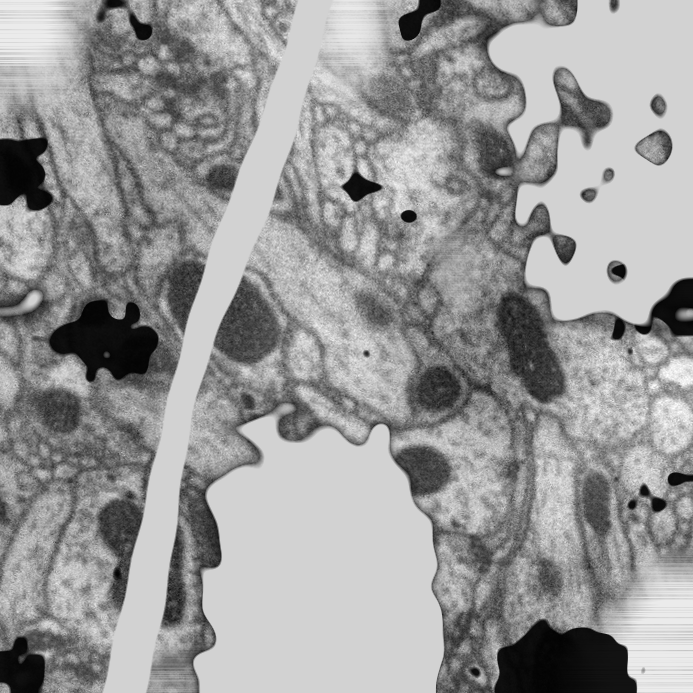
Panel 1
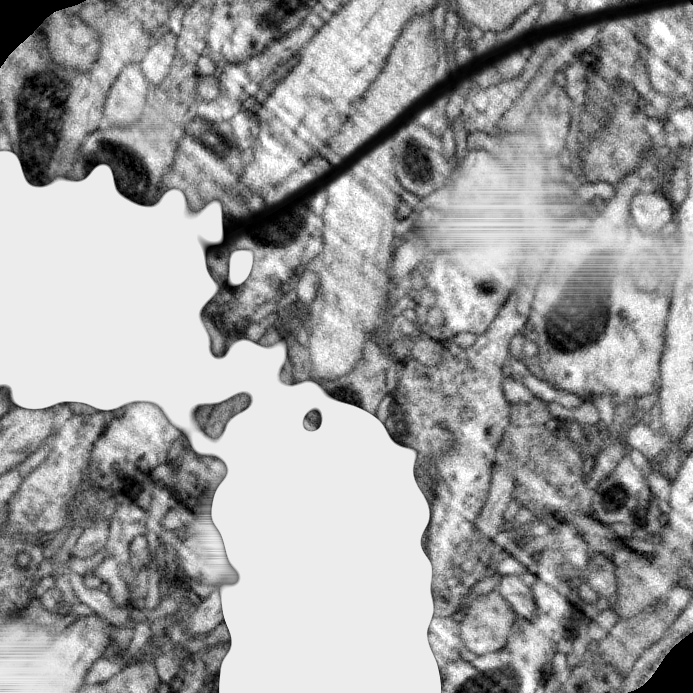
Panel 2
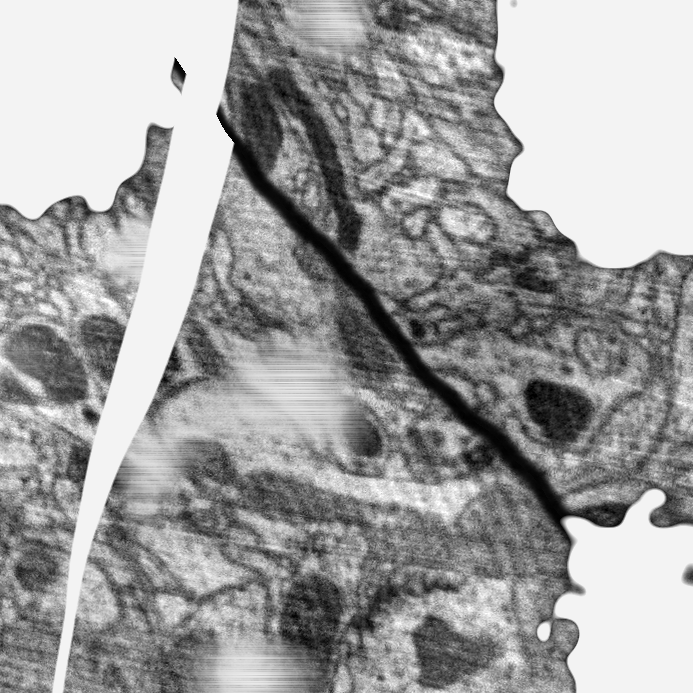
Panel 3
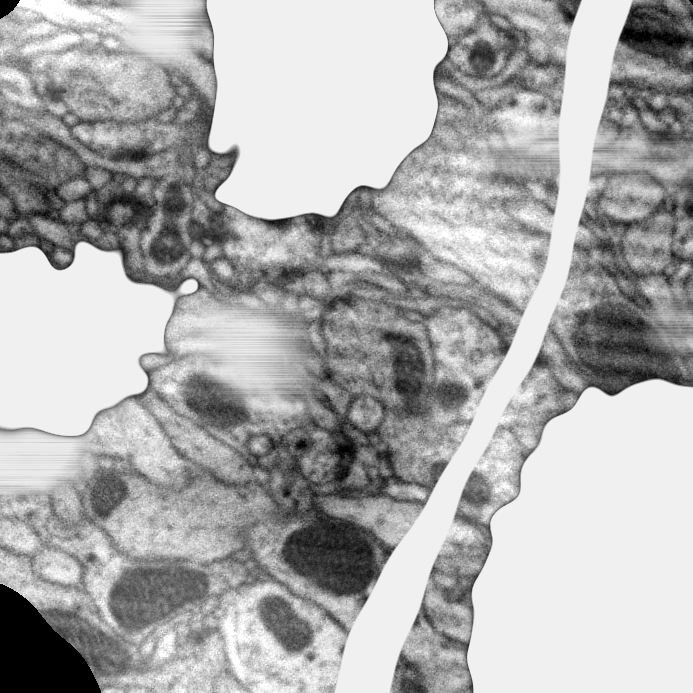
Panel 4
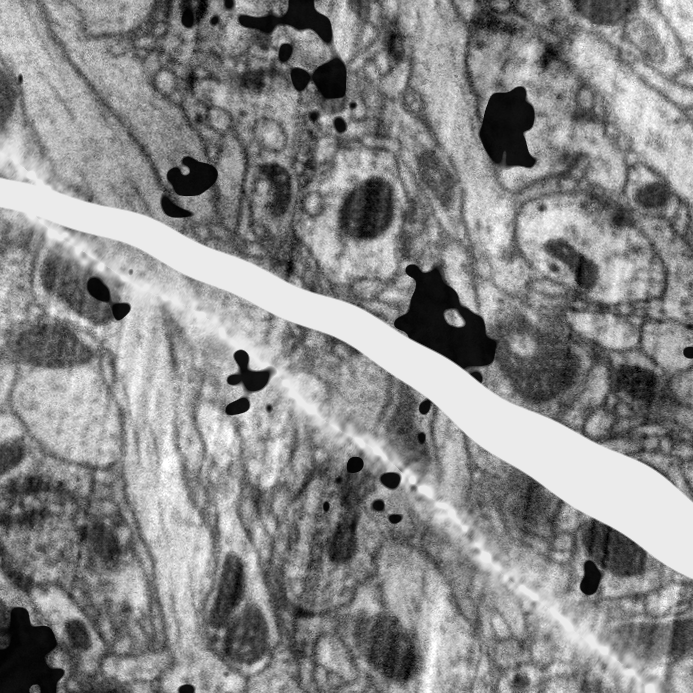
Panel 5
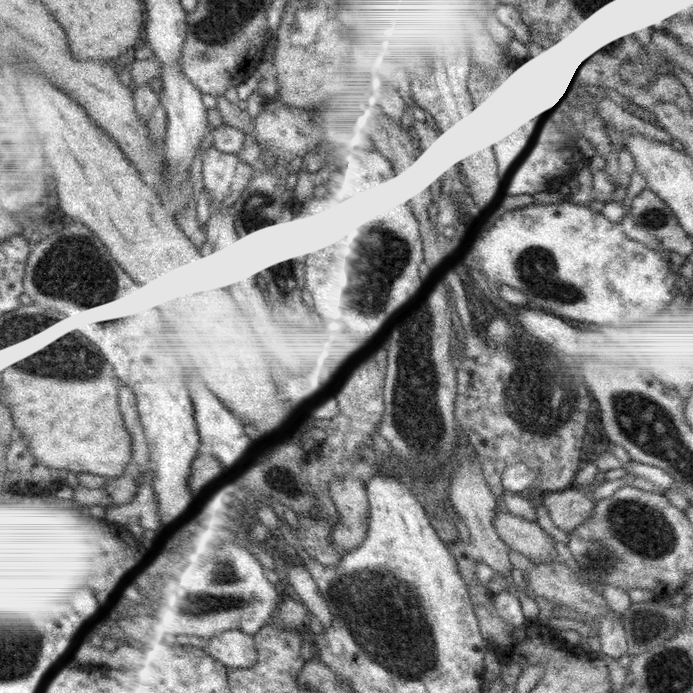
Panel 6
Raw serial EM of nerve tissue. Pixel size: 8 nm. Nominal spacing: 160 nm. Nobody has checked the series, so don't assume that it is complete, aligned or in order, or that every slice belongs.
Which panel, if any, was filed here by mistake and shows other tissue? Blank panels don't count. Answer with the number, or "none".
3

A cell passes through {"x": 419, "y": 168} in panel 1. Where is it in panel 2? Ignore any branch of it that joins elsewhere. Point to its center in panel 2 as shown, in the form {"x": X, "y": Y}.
{"x": 467, "y": 285}

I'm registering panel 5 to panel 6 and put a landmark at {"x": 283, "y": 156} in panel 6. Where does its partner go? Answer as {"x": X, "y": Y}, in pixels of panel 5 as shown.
{"x": 285, "y": 132}

